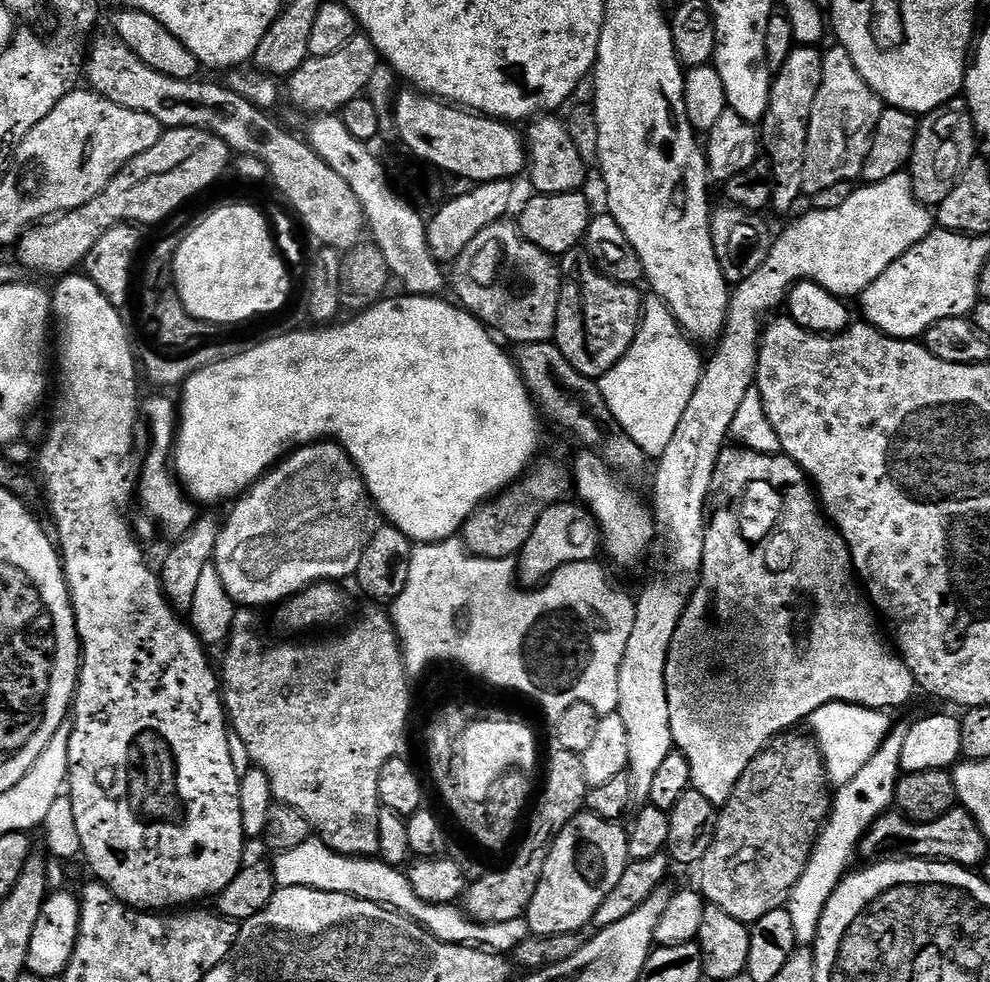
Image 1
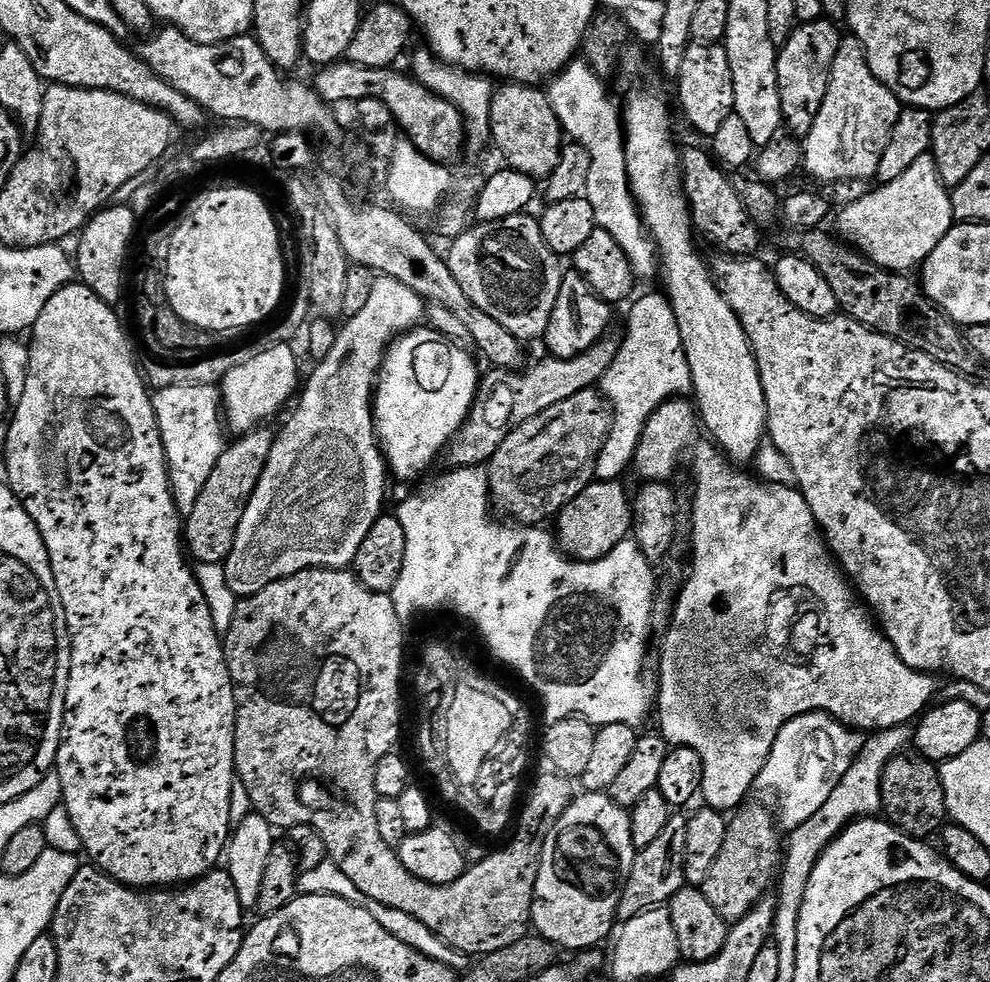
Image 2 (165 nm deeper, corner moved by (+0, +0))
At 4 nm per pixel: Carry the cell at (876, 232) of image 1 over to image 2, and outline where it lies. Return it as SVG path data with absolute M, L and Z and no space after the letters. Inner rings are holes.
M930 154L918 158L902 178L873 187L865 196L858 198L858 202L850 202L839 209L838 215L839 235L849 245L859 249L879 268L905 274L911 273L911 268L919 269L923 265L924 259L934 246L938 246L938 242L942 242L942 238L946 238L954 223L951 191L941 182Z

